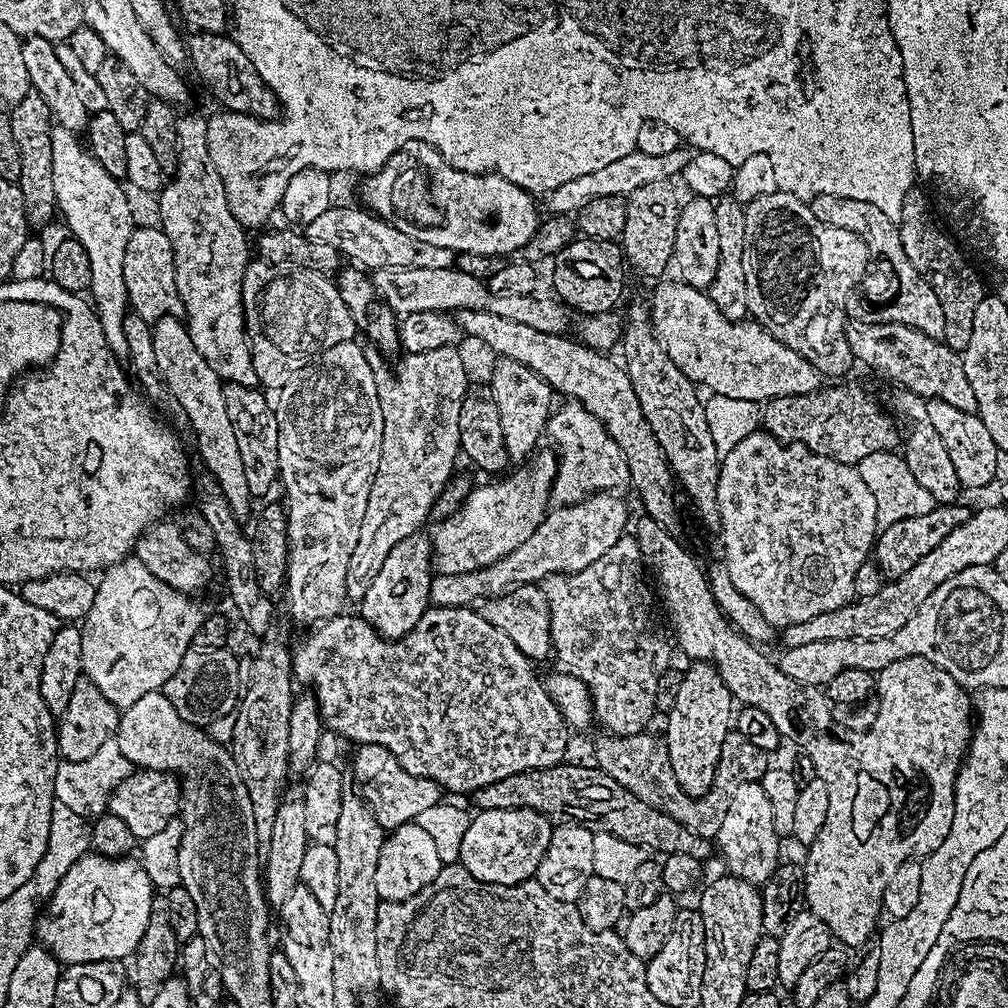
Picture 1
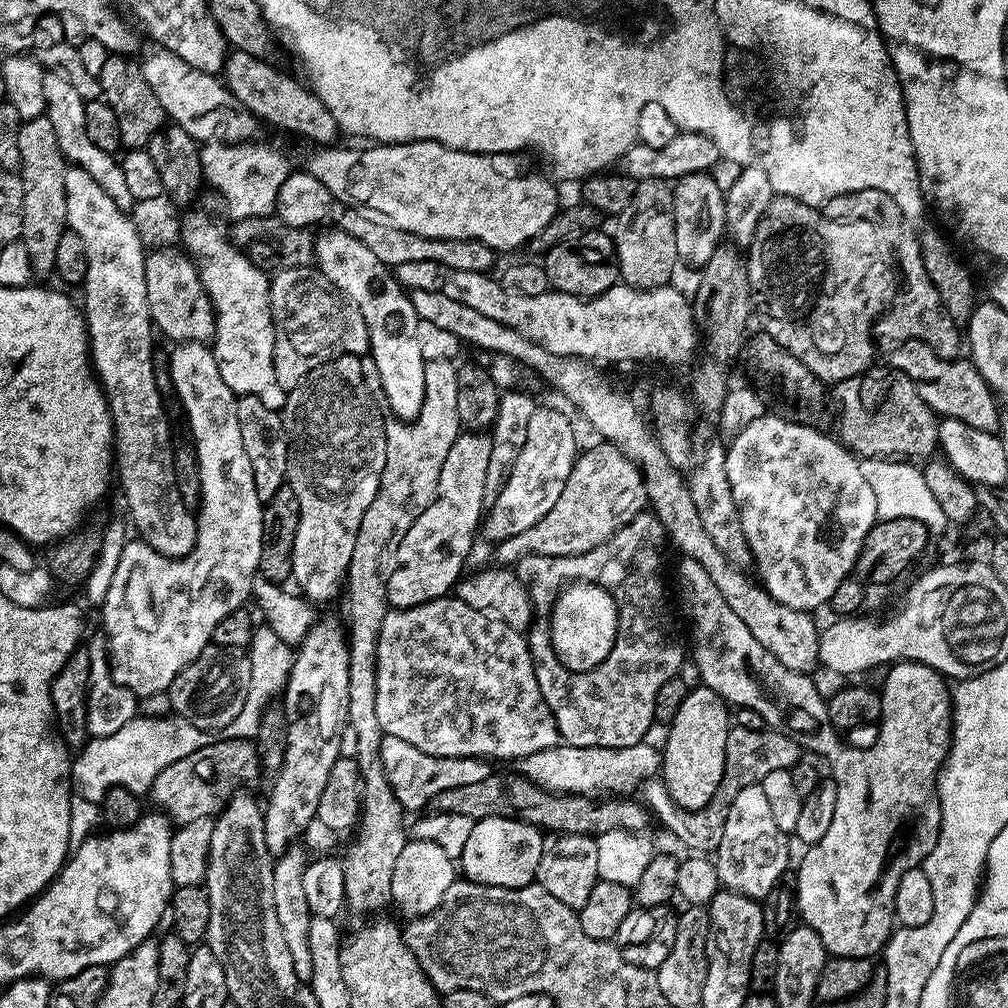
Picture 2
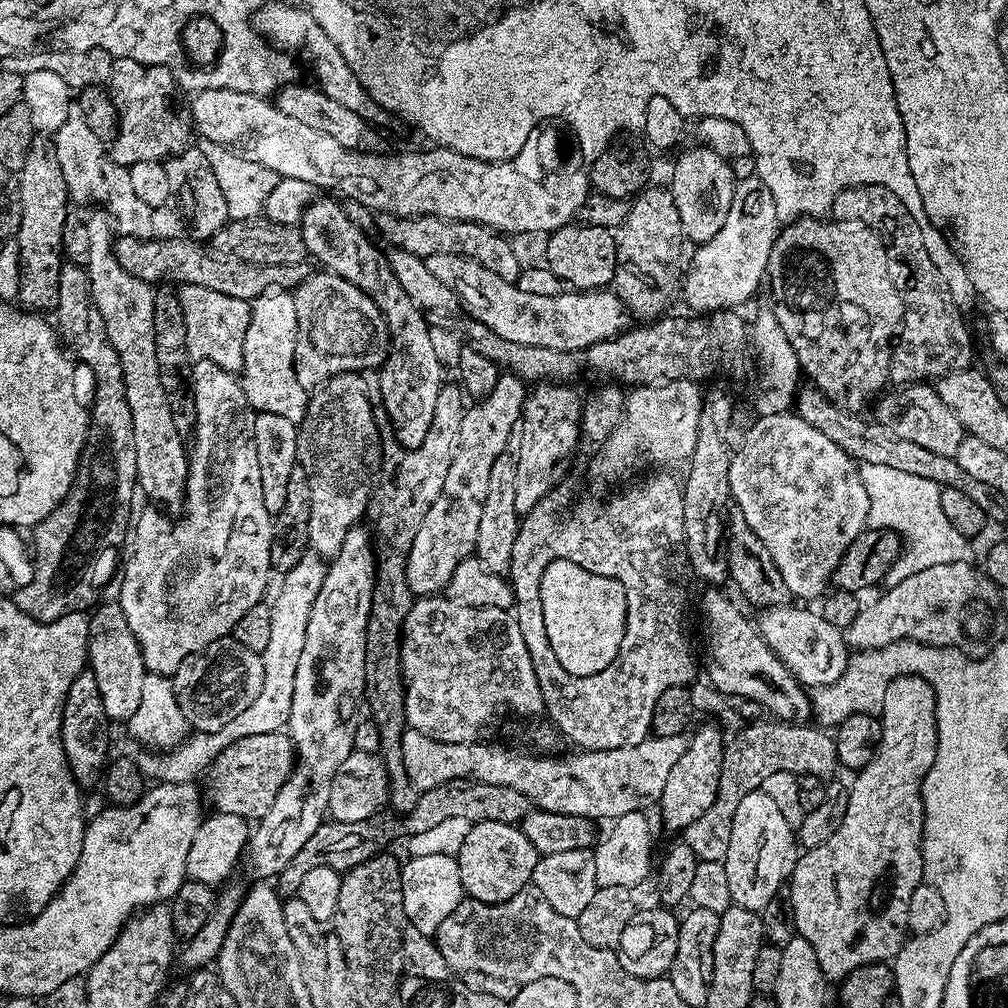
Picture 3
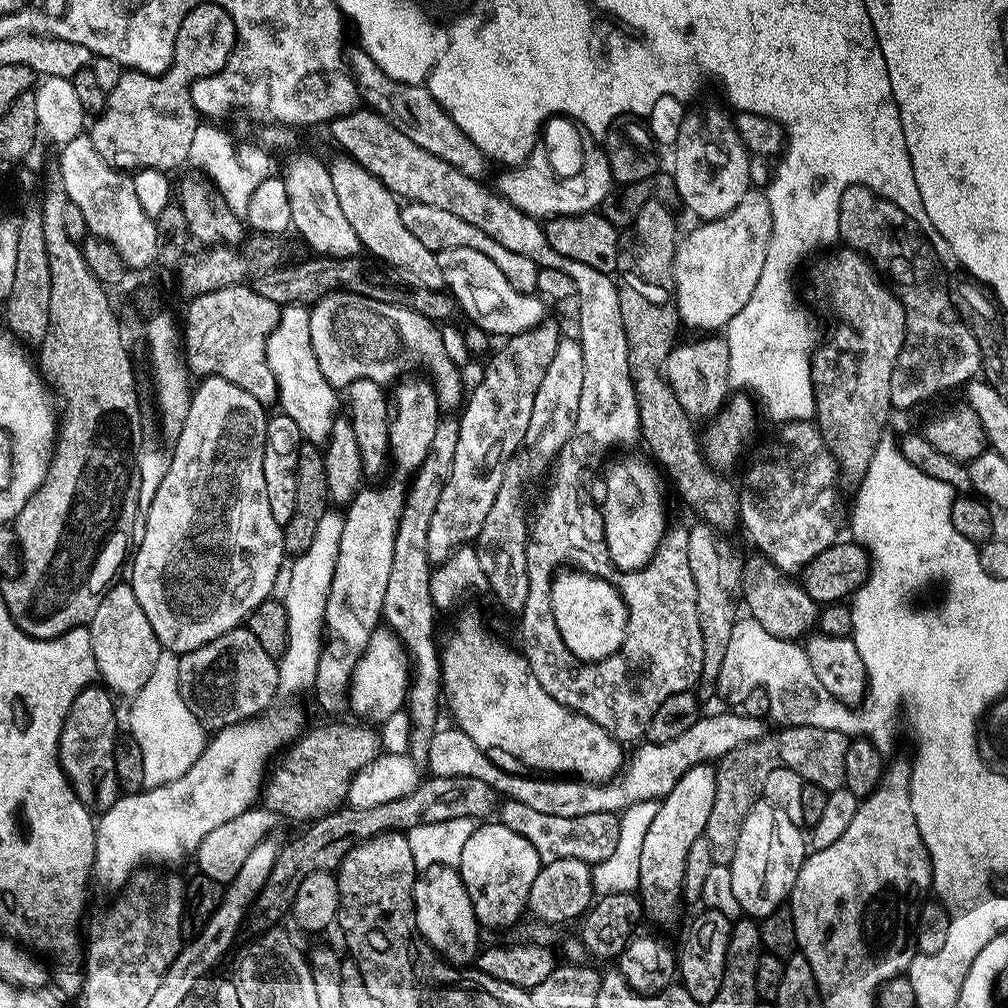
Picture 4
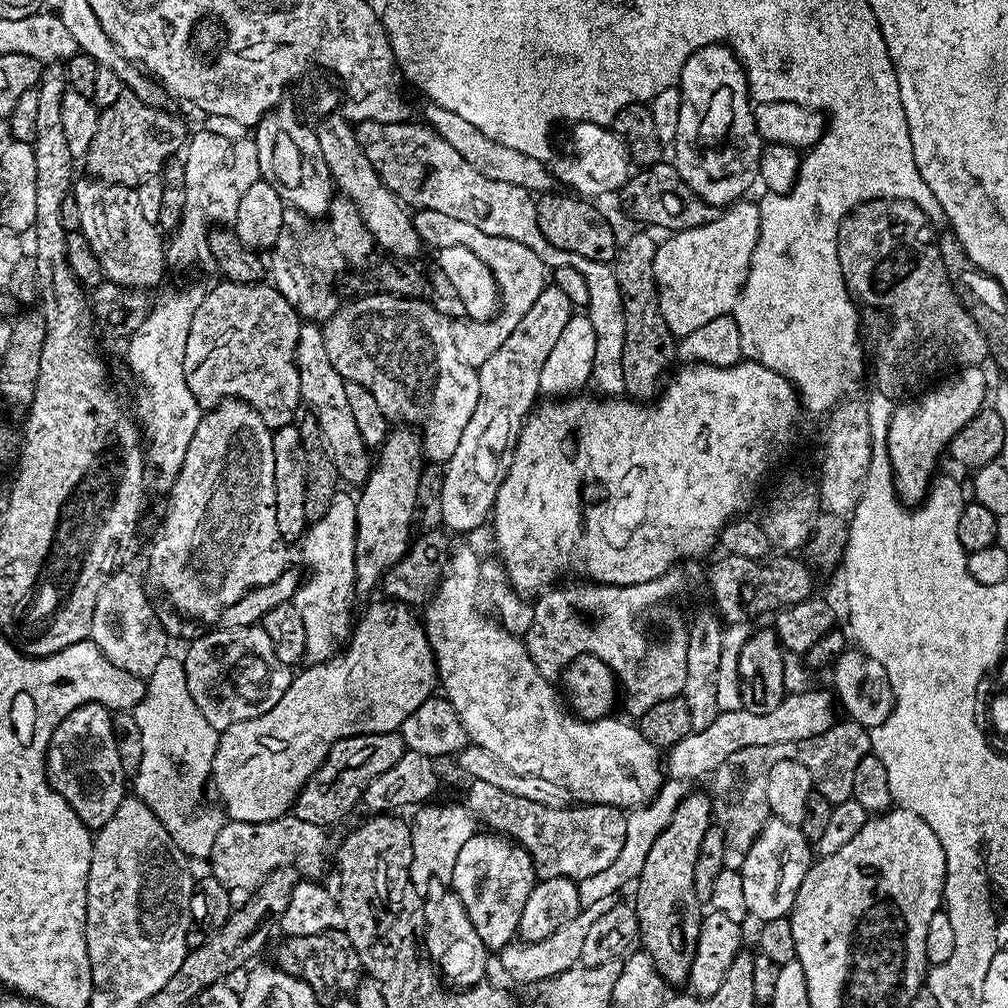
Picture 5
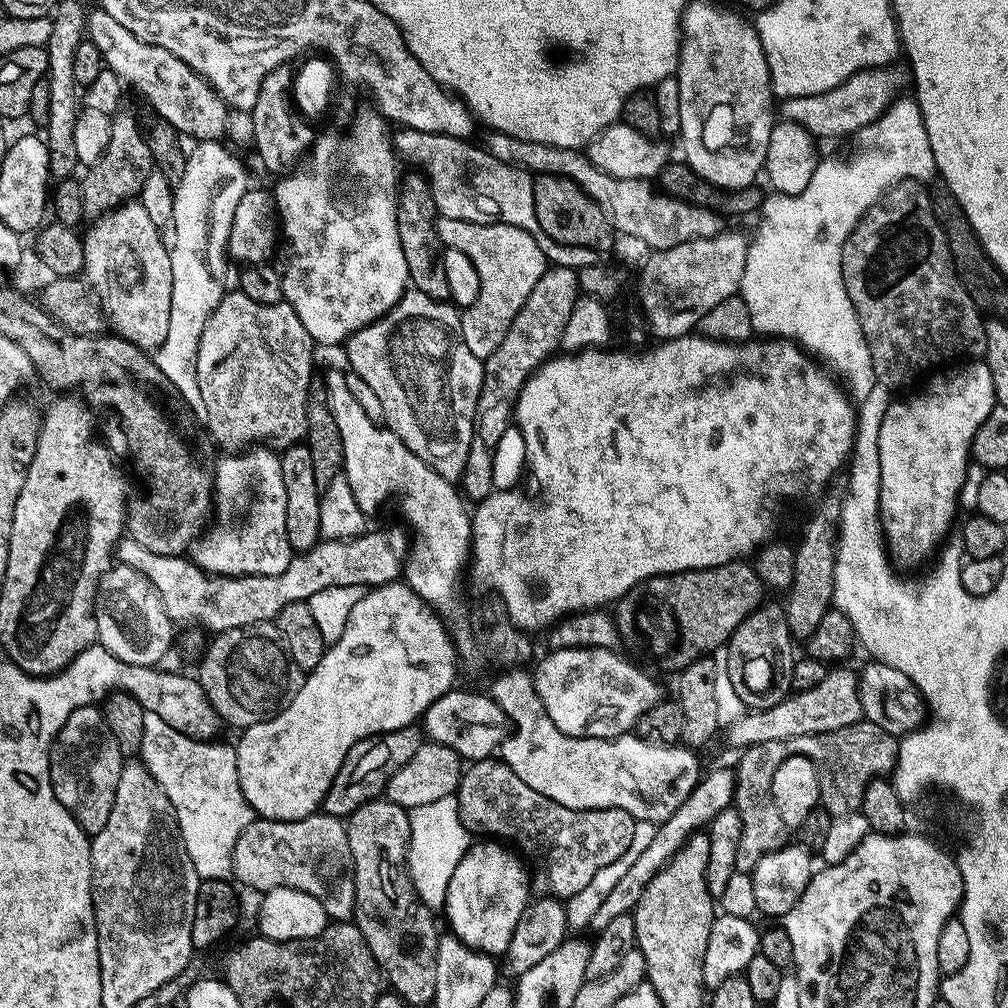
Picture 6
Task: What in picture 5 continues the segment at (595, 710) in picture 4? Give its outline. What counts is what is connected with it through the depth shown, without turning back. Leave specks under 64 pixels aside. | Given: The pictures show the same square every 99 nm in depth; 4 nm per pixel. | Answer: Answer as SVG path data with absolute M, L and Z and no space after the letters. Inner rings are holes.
M673 570L659 575L656 579L651 579L650 582L626 587L597 584L596 581L574 578L571 579L572 582L566 580L559 586L545 589L533 601L533 621L530 622L527 634L522 638L531 661L538 667L538 672L547 680L554 682L563 675L569 662L577 656L596 656L602 662L606 662L606 666L610 666L610 670L616 675L617 683L622 689L622 704L628 707L627 715L632 718L646 714L646 710L650 710L650 707L655 706L657 702L666 702L666 698L681 695L686 682L687 629L684 626L676 626L670 629L661 640L648 640L648 632L638 620L638 613L641 611L646 612L681 592L684 580L678 573L679 571ZM578 608L584 608L592 616L592 621L586 620Z

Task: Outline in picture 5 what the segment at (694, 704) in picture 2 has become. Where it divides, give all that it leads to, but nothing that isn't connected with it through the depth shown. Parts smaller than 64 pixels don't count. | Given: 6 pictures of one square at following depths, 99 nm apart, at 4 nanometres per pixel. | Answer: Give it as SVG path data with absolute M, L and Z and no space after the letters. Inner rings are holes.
M689 791L684 801L674 810L674 818L654 838L650 854L635 881L634 907L640 927L639 943L650 954L658 974L665 984L687 985L690 964L694 962L694 950L698 946L698 934L702 919L702 902L694 890L694 865L698 862L698 850L702 850L702 838L706 838L712 815L712 797L707 791Z

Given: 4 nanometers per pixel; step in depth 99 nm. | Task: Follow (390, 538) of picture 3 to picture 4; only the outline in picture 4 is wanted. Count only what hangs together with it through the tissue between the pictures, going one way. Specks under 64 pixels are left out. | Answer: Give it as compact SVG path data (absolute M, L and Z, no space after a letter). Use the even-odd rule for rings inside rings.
M452 414L441 418L438 430L434 430L434 442L430 446L430 454L426 454L426 462L422 462L422 466L407 485L402 518L398 522L398 534L394 538L394 563L390 565L390 582L386 586L386 598L382 602L383 623L391 628L404 644L414 665L406 711L410 717L411 727L415 731L417 728L418 731L424 732L423 734L433 731L436 699L440 700L442 696L438 644L435 644L432 638L432 627L436 624L438 610L432 605L430 598L430 518L434 518L434 506L438 506L438 498L442 498L442 490L450 478L450 470L454 466L454 450L458 446L459 437L459 419Z

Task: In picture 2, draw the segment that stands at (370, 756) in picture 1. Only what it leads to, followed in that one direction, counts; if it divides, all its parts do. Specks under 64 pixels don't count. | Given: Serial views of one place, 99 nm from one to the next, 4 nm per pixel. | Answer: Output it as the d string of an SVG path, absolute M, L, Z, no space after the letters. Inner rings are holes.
M381 735L380 757L386 770L386 778L398 798L398 802L409 813L419 813L427 809L435 796L442 790L454 790L454 786L466 786L473 782L482 782L493 775L494 768L487 760L478 758L438 758L434 754L426 754L418 750L418 746L410 746L410 742L402 742L402 738Z

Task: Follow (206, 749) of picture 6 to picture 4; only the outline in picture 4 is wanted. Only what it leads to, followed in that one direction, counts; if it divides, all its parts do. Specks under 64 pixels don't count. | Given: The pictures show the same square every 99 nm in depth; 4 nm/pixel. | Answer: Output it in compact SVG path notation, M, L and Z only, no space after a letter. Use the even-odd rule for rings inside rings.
M161 651L158 662L154 662L154 674L146 678L146 686L131 701L132 709L128 712L128 728L132 731L134 747L142 750L142 774L144 788L157 788L174 782L198 762L204 752L206 729L194 718L190 706L180 693L178 666L180 656L175 652Z

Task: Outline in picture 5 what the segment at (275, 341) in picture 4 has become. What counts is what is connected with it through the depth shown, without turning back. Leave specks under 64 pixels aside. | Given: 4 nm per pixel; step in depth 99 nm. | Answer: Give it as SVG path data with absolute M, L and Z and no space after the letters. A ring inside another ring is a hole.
M314 322L300 325L296 347L296 369L300 372L300 398L315 413L325 447L334 462L336 475L344 483L363 485L371 472L372 456L355 425L350 402L346 399L346 382L335 370L326 351L323 329Z

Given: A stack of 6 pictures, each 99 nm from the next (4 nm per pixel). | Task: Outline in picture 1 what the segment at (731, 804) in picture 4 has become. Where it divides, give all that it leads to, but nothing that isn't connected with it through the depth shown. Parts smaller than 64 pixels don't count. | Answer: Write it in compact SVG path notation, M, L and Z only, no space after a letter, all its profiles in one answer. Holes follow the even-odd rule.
M645 730L629 736L601 735L601 740L596 744L594 764L600 771L610 774L614 782L626 786L630 794L642 798L642 802L663 812L672 812L677 793L674 791L668 746L659 735L651 736L650 733ZM730 730L726 734L726 742L722 742L722 754L718 758L718 770L714 774L714 782L705 796L681 795L680 809L672 812L672 817L676 822L682 822L686 830L694 830L702 838L711 841L722 830L722 822L726 819L726 810L730 810L730 798L734 798L734 790L738 786L755 784L763 778L766 770L770 766L769 753L758 746L754 746L749 738L735 730Z

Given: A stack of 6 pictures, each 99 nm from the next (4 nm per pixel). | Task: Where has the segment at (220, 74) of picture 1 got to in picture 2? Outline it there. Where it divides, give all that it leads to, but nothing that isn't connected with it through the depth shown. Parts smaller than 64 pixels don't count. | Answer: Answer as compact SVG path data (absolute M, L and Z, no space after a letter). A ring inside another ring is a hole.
M233 51L224 61L222 80L248 111L265 125L273 124L284 132L293 132L296 136L305 136L313 140L316 146L328 146L338 136L336 119L322 98L318 98L307 83L295 80L284 72L279 72L267 59L251 56L245 52Z

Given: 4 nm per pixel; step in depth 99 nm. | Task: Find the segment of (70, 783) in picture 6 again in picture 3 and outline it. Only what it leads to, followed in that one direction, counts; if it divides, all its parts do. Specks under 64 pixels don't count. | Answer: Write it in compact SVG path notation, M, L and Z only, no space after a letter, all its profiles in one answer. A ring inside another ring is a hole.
M85 670L70 682L70 690L64 703L64 717L60 723L60 737L64 743L64 753L72 776L81 789L92 790L101 783L104 769L110 760L108 754L108 727L110 721L102 706L102 694L98 690L98 678L90 670Z

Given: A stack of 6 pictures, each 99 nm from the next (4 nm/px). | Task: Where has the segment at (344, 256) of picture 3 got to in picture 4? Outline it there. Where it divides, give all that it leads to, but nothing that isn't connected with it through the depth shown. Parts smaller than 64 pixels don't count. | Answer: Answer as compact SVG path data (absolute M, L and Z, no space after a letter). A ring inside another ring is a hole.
M296 156L282 171L286 186L286 195L290 200L291 227L313 248L319 256L359 257L362 249L358 234L342 214L342 205L338 203L338 194L334 194L334 182L330 182L329 167L314 156ZM412 378L401 379L391 389L388 417L390 464L396 467L398 475L405 478L411 477L422 466L422 462L426 462L426 454L430 454L430 446L434 442L434 430L438 430L438 422L442 418L442 409L431 383L427 379L408 379Z

